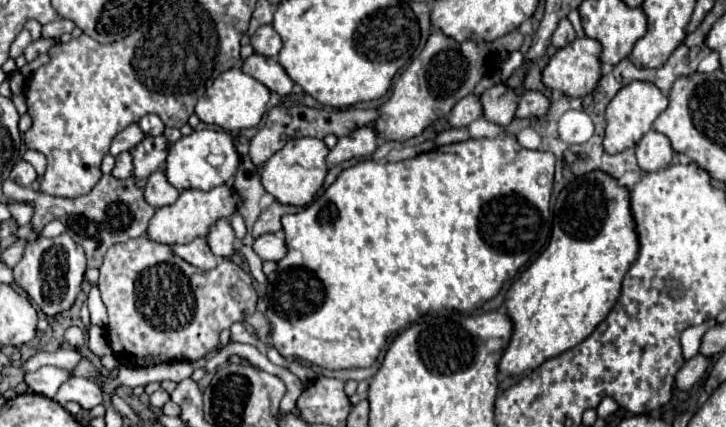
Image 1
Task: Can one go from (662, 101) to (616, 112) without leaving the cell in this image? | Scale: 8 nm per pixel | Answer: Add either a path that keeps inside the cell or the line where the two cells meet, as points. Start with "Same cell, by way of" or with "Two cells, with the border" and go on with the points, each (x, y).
Same cell, by way of (639, 114), (619, 111)

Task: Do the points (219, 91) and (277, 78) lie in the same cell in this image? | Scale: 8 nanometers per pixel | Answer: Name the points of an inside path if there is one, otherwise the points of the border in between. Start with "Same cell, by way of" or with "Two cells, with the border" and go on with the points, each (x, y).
Two cells, with the border (240, 66), (242, 72), (249, 74), (252, 78), (256, 78), (258, 82), (264, 84), (271, 91)

